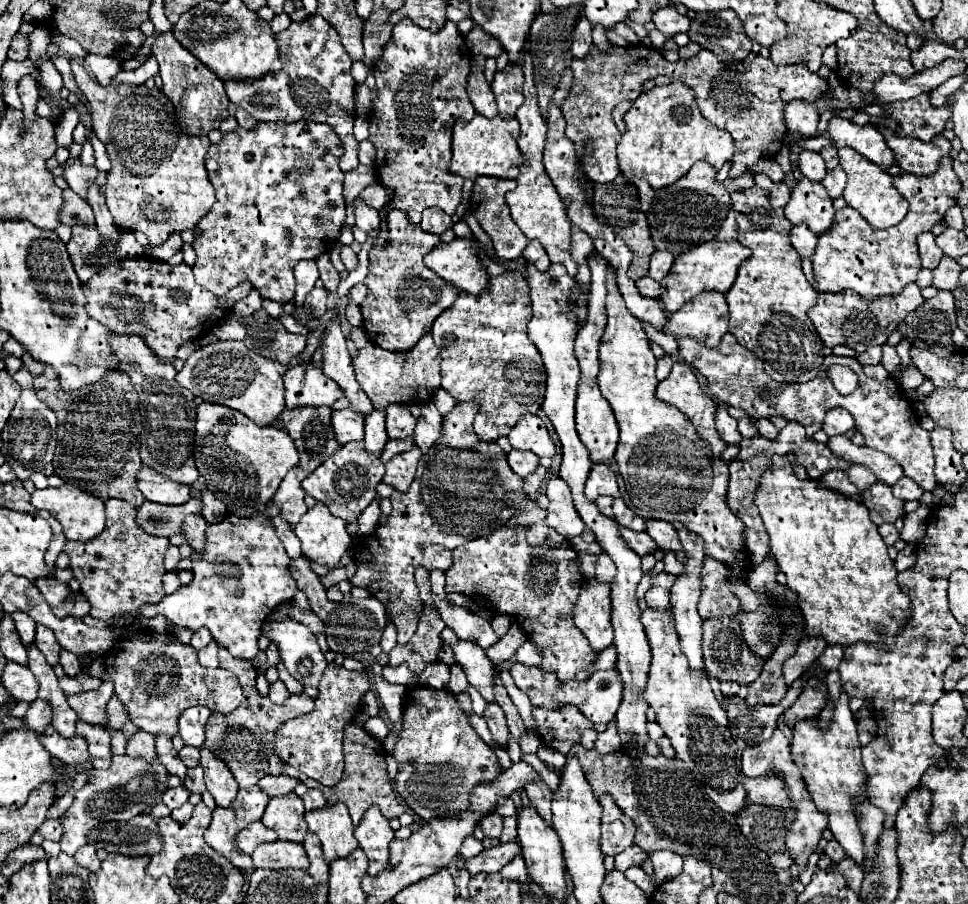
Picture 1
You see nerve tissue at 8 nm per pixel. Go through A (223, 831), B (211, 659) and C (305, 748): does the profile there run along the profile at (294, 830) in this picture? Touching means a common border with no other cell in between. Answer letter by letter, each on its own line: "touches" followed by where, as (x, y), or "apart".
A: touches (265, 808)
B: apart
C: apart

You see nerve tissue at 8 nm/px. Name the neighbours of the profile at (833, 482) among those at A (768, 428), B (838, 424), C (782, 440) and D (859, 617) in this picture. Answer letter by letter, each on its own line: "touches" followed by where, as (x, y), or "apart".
A: apart
B: apart
C: touches (832, 469)
D: touches (836, 490)

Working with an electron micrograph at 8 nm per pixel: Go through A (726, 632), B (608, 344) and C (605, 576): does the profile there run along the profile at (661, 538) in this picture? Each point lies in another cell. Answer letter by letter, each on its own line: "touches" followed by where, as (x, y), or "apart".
A: apart
B: touches (663, 520)
C: apart

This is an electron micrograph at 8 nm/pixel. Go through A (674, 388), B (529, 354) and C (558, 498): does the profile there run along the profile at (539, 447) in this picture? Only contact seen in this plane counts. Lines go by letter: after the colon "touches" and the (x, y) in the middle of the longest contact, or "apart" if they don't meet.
A: apart
B: touches (518, 420)
C: apart

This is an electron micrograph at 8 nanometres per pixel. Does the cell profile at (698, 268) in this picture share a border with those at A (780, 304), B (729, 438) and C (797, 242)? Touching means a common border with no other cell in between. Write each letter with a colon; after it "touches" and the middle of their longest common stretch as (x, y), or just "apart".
A: touches (741, 263)
B: apart
C: apart

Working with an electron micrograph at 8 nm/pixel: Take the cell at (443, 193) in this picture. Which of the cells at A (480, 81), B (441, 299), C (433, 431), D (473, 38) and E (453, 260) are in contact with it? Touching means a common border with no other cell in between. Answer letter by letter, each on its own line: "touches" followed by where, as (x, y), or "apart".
A: touches (467, 76)
B: touches (404, 213)
C: apart
D: touches (467, 46)
E: apart

